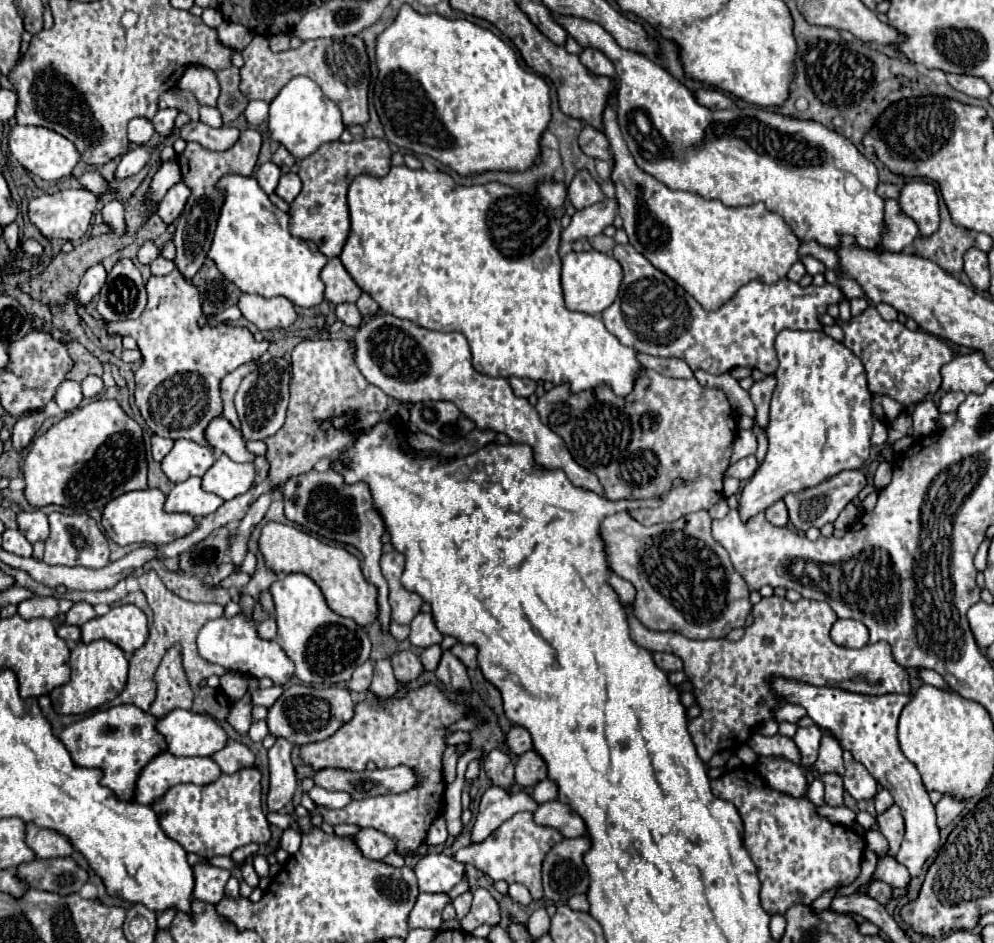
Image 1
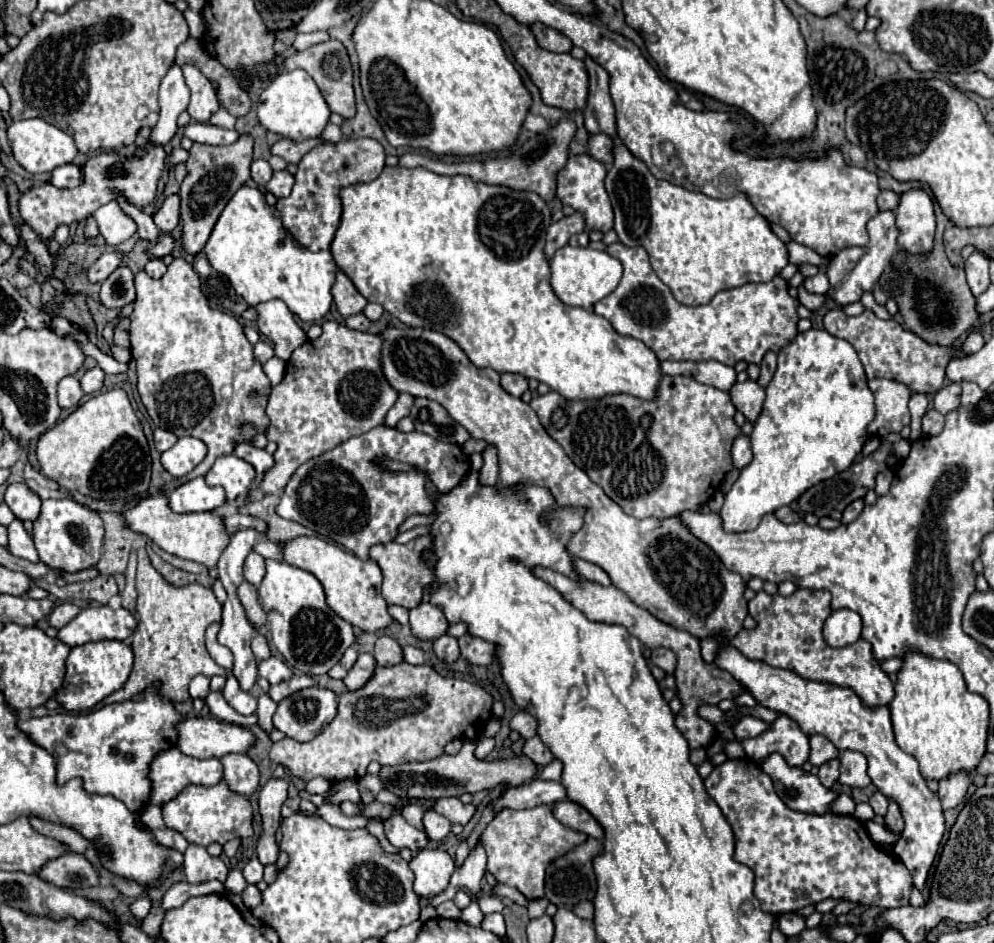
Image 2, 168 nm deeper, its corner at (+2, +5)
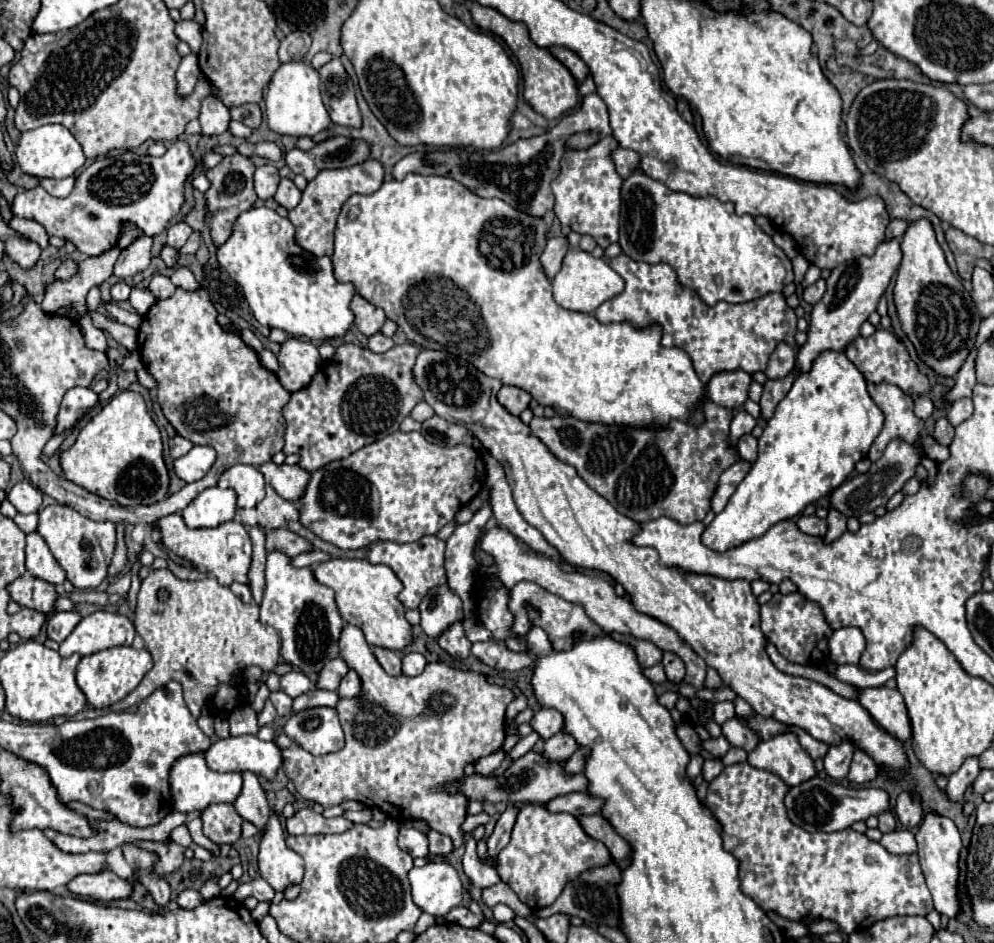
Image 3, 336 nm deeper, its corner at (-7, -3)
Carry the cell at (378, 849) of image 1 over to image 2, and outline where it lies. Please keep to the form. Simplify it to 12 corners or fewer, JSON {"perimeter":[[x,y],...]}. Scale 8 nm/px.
{"perimeter":[[402,814],[384,820],[388,842],[418,852],[428,846],[424,830]]}

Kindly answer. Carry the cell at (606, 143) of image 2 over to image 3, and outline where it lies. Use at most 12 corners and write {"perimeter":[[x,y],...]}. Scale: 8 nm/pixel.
{"perimeter":[[627,148],[613,152],[613,162],[621,178],[639,170],[639,154]]}

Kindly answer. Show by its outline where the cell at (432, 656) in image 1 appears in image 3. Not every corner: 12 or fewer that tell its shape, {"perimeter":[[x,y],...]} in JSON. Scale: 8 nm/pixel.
{"perimeter":[[409,652],[403,656],[403,674],[417,676],[427,660],[423,654]]}

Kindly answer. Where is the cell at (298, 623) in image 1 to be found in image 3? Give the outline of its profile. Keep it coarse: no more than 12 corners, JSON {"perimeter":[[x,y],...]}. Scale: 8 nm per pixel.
{"perimeter":[[267,554],[261,622],[303,674],[339,656],[333,588]]}

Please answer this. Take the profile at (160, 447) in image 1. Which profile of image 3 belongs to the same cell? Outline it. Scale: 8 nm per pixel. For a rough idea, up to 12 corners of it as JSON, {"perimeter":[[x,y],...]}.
{"perimeter":[[177,434],[169,440],[171,456],[181,458],[193,448],[187,438]]}

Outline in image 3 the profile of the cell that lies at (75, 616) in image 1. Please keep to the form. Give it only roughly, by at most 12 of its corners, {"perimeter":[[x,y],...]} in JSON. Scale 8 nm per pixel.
{"perimeter":[[77,612],[47,618],[47,638],[63,642],[79,622]]}

